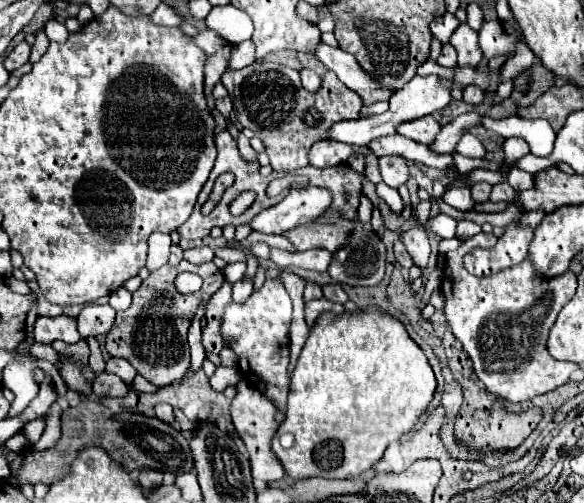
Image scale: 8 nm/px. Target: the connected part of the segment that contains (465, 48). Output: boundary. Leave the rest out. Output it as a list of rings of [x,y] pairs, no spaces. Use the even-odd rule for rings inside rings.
[[[462,23],[454,31],[454,35],[450,37],[450,43],[458,51],[458,65],[460,67],[478,67],[480,65],[482,51],[478,47],[478,35],[468,23]]]

